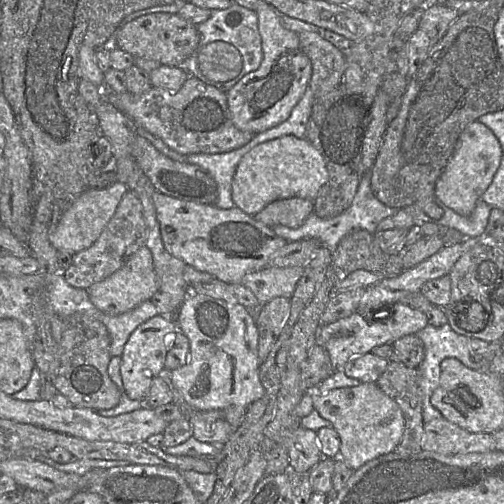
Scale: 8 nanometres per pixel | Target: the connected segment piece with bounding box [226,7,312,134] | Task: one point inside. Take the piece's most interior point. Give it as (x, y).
(262, 99)

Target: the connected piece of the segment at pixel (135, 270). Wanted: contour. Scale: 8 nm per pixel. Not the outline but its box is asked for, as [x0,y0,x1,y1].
[87,245,160,315]

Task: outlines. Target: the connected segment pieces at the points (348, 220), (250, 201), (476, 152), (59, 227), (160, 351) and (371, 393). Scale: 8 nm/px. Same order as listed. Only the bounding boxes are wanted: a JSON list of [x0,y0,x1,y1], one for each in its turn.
[[273,171,400,249],[232,136,327,216],[436,120,501,216],[49,181,128,253],[120,314,178,402],[313,382,405,470]]

